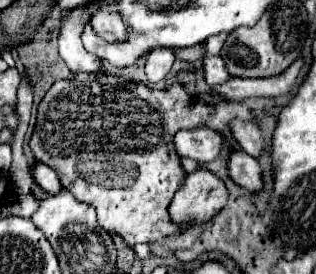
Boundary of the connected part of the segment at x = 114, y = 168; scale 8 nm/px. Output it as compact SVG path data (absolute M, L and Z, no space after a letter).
M106 72L76 74L68 80L56 80L38 106L36 128L30 138L30 148L38 162L50 166L74 194L78 202L94 206L98 224L112 236L116 234L128 248L140 242L156 242L162 236L180 234L182 224L170 220L168 206L176 190L184 184L186 172L180 164L178 152L174 152L174 132L182 128L200 128L212 116L214 106L206 104L198 96L190 96L180 82L174 82L168 90L156 90L142 82L124 82Z

